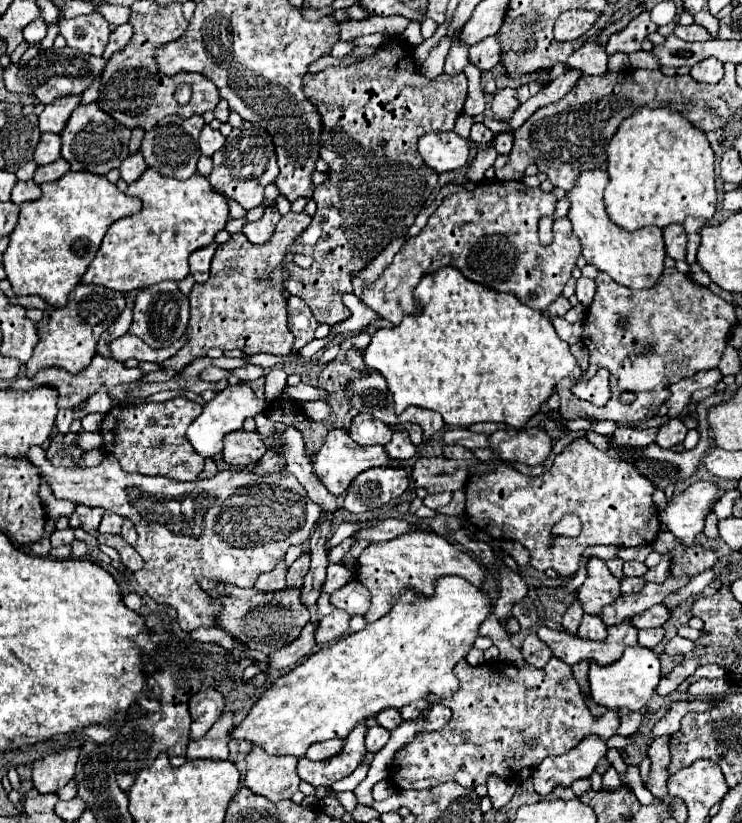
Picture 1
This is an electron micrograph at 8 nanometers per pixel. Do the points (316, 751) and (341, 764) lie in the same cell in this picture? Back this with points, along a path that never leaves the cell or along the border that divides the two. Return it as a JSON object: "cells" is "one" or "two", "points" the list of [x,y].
{"cells":"two","points":[[303,758],[312,761],[328,760],[331,756],[336,756],[342,750],[343,739]]}

